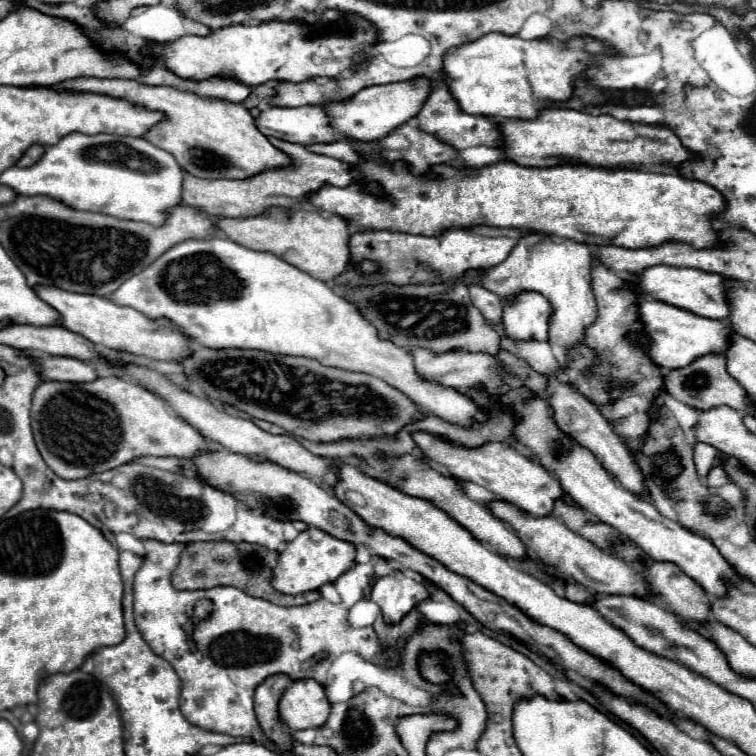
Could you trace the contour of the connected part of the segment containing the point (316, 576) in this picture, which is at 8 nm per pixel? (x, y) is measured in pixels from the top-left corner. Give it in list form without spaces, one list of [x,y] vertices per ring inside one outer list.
[[[311,527],[299,533],[291,543],[287,543],[287,549],[279,555],[279,563],[273,569],[271,585],[285,595],[315,591],[325,583],[333,583],[339,575],[351,569],[353,563],[355,563],[355,547],[351,543],[335,539],[333,535]]]

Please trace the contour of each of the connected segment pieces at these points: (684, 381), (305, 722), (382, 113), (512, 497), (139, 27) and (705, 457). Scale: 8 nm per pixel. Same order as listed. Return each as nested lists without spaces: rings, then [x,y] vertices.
[[[705,355],[703,359],[697,359],[691,363],[691,367],[683,367],[679,371],[671,371],[665,375],[665,391],[675,397],[677,401],[683,401],[695,409],[709,411],[713,407],[727,405],[737,411],[749,411],[753,407],[753,401],[745,393],[745,389],[739,385],[737,379],[733,379],[727,371],[727,359],[725,355]]]
[[[315,679],[293,681],[279,701],[279,715],[291,731],[321,727],[329,715],[329,701],[323,685]]]
[[[415,77],[401,83],[365,87],[349,101],[331,103],[327,107],[271,107],[261,113],[261,117],[257,119],[257,127],[267,137],[277,137],[301,145],[331,143],[341,137],[349,137],[355,141],[377,141],[401,123],[413,119],[421,111],[423,103],[429,99],[431,91],[433,83],[429,77]]]
[[[415,433],[413,439],[425,451],[425,455],[431,463],[447,467],[451,471],[451,475],[455,475],[463,481],[471,481],[471,483],[477,483],[477,485],[489,489],[497,499],[503,499],[503,501],[527,511],[529,515],[549,517],[553,513],[555,501],[563,501],[571,507],[577,505],[571,499],[571,495],[567,495],[563,491],[563,487],[553,471],[547,471],[537,461],[521,455],[517,449],[513,449],[509,445],[487,443],[479,449],[463,449],[463,447],[455,447],[447,441],[435,439],[433,435],[427,435],[427,433]]]
[[[163,5],[134,8],[121,27],[133,35],[147,37],[157,43],[177,41],[185,35],[207,37],[211,33],[211,29],[207,25],[191,23],[191,19],[183,17],[179,11],[163,7]]]
[[[697,443],[695,445],[695,465],[701,477],[705,477],[709,473],[709,469],[715,465],[715,457],[717,457],[717,449],[711,447],[709,443]]]

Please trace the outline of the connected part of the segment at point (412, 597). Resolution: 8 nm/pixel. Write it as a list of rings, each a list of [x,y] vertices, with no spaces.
[[[401,571],[379,577],[371,591],[371,601],[381,607],[383,619],[389,625],[399,623],[417,603],[425,599],[429,599],[425,585],[405,577]]]

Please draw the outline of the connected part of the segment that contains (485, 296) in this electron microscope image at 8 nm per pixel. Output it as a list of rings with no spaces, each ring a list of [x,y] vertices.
[[[471,283],[469,285],[469,293],[471,293],[473,305],[483,313],[483,317],[487,319],[487,323],[499,323],[501,321],[503,303],[501,303],[499,295],[491,293],[489,289],[485,289],[479,283]]]

